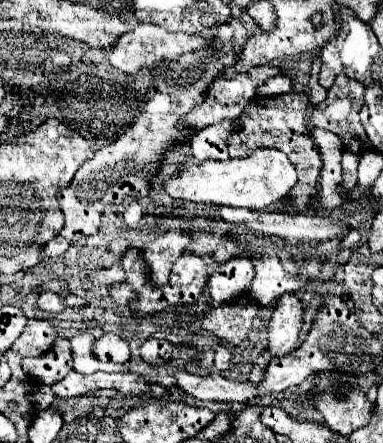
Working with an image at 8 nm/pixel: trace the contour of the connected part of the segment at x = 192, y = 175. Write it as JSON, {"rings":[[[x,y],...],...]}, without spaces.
{"rings":[[[255,148],[251,156],[229,158],[229,160],[197,160],[195,156],[185,156],[177,176],[163,182],[165,192],[171,198],[203,202],[203,204],[223,204],[223,206],[243,206],[251,210],[267,210],[277,200],[285,198],[289,190],[297,184],[297,170],[289,158],[275,148]]]}

